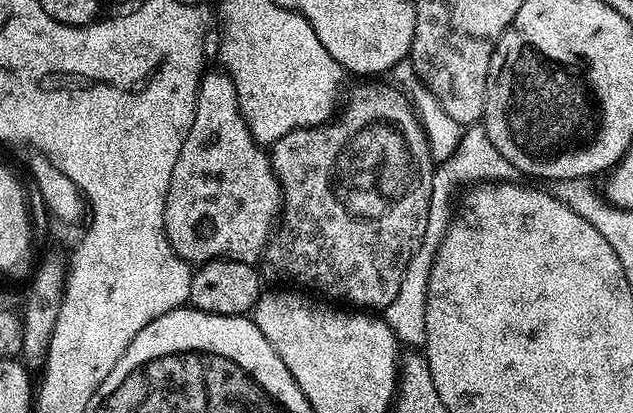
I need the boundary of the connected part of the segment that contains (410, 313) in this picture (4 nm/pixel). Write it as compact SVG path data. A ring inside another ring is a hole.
M480 123L470 124L462 131L459 138L459 146L455 146L455 154L451 158L440 161L434 167L433 181L431 182L431 206L427 210L427 230L423 234L423 242L419 250L407 262L407 270L403 274L403 282L399 285L399 294L395 294L395 302L383 310L383 318L391 326L391 330L397 336L402 345L410 344L410 349L421 350L425 347L425 335L427 334L427 296L429 290L429 279L432 276L433 263L437 258L437 252L440 250L444 238L449 233L449 227L455 220L455 208L453 212L453 195L460 190L464 184L473 184L471 186L489 186L494 182L513 182L518 179L519 173L517 168L499 150L495 150L495 142L487 134L487 130Z

